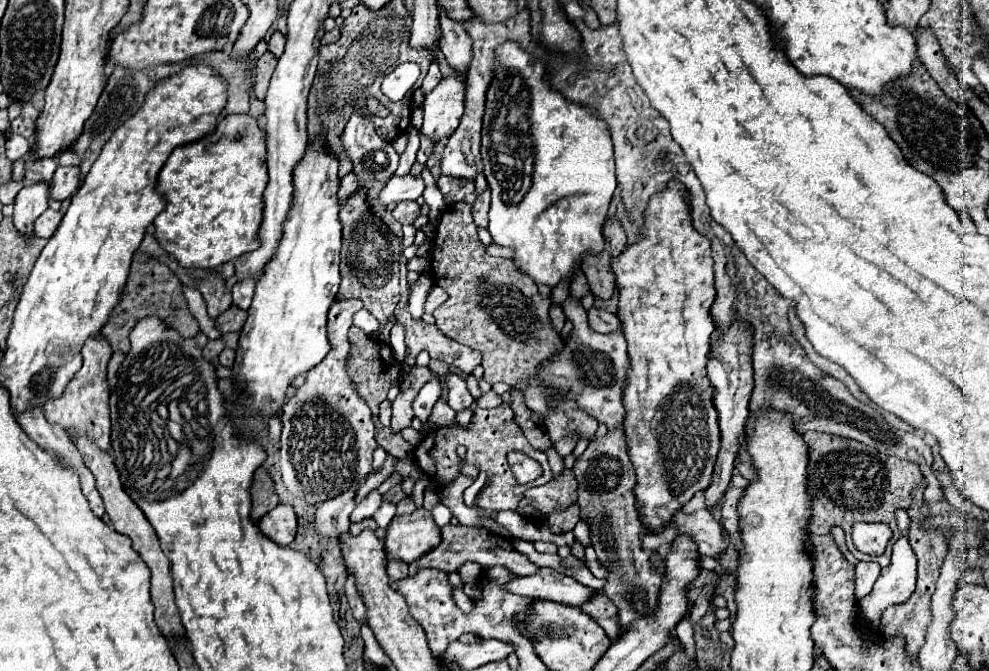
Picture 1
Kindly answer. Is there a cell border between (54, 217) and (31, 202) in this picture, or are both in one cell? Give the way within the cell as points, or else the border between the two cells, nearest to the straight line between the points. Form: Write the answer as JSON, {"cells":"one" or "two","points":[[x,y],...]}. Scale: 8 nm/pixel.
{"cells":"two","points":[[33,236],[33,226],[36,222],[36,219],[40,217],[40,215],[42,215],[42,213],[44,213],[46,209],[49,209]]}

